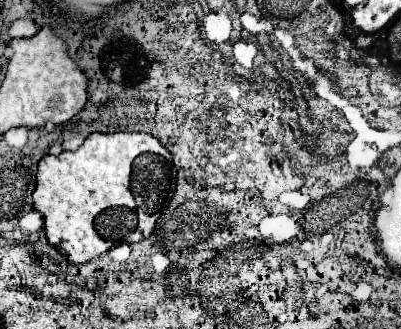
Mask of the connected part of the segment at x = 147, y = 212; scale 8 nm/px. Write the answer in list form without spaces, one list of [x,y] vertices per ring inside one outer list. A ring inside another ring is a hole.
[[[114,132],[114,134],[90,134],[84,144],[74,152],[60,152],[58,156],[46,156],[38,164],[34,208],[46,220],[46,236],[52,246],[62,250],[70,262],[88,262],[100,254],[112,250],[120,242],[140,242],[148,238],[160,218],[162,208],[172,200],[176,188],[176,168],[172,154],[164,144],[144,132]]]

